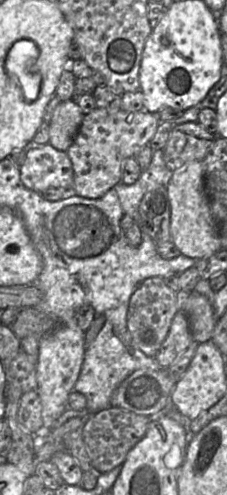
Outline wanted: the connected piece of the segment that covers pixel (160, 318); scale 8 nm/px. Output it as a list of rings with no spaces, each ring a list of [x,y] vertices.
[[[161,277],[145,279],[131,295],[127,312],[127,327],[135,347],[145,355],[155,357],[176,313],[176,292],[171,290]]]

